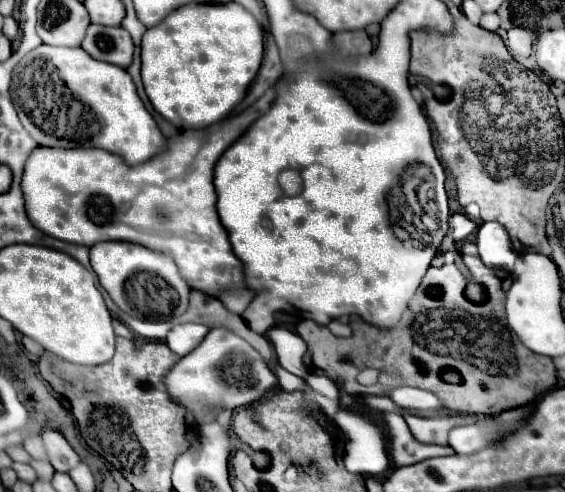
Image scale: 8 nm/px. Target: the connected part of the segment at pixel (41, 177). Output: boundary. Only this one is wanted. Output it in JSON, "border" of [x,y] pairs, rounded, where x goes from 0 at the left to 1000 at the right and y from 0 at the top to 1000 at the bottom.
{"border":[[[488,175],[474,179],[457,207],[450,207],[439,224],[432,224],[421,236],[400,240],[361,264],[329,264],[301,280],[290,309],[273,317],[265,329],[244,337],[223,337],[212,317],[195,313],[188,305],[64,301],[46,329],[42,362],[39,362],[39,390],[46,407],[50,443],[78,476],[127,496],[163,500],[184,488],[219,488],[219,492],[251,496],[269,508],[301,512],[319,545],[322,565],[336,577],[336,585],[354,589],[361,598],[379,598],[382,589],[400,589],[400,585],[432,585],[428,537],[414,520],[411,500],[404,492],[404,476],[382,435],[382,390],[375,374],[375,350],[389,313],[411,289],[418,289],[418,280],[425,280],[425,272],[460,232],[471,228],[471,215],[481,215],[485,199],[488,199]]]}

